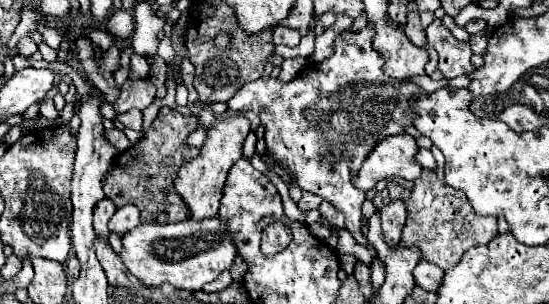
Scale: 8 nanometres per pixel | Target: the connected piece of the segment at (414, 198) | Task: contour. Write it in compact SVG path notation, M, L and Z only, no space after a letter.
M423 170L419 180L415 180L409 198L403 202L407 206L407 222L401 234L401 244L405 248L417 246L427 262L443 270L455 266L467 248L475 244L489 244L497 236L497 218L477 214L467 196L447 186L435 170Z

